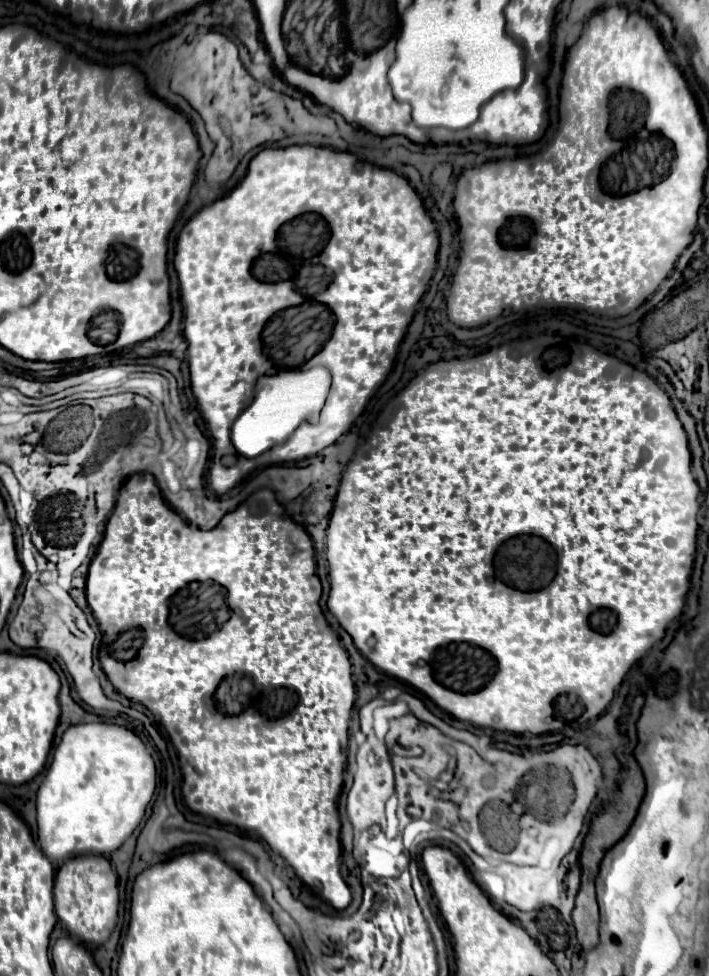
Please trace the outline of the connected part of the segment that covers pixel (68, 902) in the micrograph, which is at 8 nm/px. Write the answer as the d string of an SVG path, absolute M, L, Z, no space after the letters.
M79 856L79 860L67 860L55 878L55 912L57 918L67 928L69 936L87 946L101 946L109 940L119 912L119 890L117 890L117 874L107 858L103 856Z

